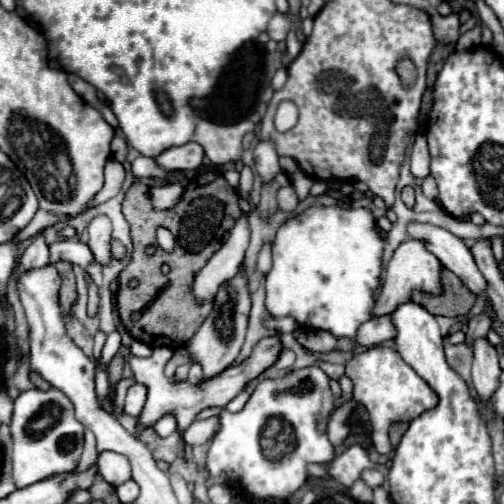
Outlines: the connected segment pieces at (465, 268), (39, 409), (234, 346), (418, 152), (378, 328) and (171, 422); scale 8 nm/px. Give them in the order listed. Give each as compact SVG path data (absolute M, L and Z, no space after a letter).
M416 221L408 223L406 231L410 239L422 241L426 249L434 253L446 269L456 273L470 291L474 291L476 295L486 295L486 281L476 267L470 249L456 235L442 227Z
M28 389L18 395L14 401L12 415L12 467L14 483L18 489L26 485L50 479L54 475L64 475L76 469L84 445L84 429L74 417L74 405L58 389Z
M236 275L234 279L226 281L226 285L220 287L210 315L200 325L200 329L192 335L192 339L182 345L182 349L186 349L194 357L194 361L202 365L202 371L204 371L202 381L208 381L220 375L224 369L228 369L236 361L246 337L248 313L250 313L250 291L246 283L246 275Z
M422 131L416 135L416 143L412 147L410 171L418 179L424 179L430 175L430 153L428 153L428 145L426 145L426 135Z
M376 317L366 321L364 325L360 325L358 333L354 339L346 339L346 337L338 337L336 341L336 351L354 351L360 347L376 347L382 341L388 341L394 337L394 325L390 323L390 317Z
M172 413L160 417L156 423L154 423L154 431L160 435L160 437L168 437L170 433L176 431L176 417Z

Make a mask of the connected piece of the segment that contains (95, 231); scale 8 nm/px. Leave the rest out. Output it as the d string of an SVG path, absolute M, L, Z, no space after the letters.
M96 217L90 225L88 225L88 247L94 255L94 261L98 265L110 265L112 261L112 253L110 253L110 241L112 241L112 227L108 217Z

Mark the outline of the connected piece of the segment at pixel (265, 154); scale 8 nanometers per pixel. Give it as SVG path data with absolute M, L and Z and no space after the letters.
M260 141L254 149L254 161L256 161L256 173L260 175L262 183L270 183L278 173L280 173L280 165L278 165L278 155L276 149L270 141Z

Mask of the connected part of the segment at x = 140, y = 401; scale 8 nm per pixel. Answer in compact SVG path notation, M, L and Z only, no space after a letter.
M134 383L128 389L124 413L128 413L128 415L140 415L142 409L144 409L144 403L146 403L146 387L142 383Z

